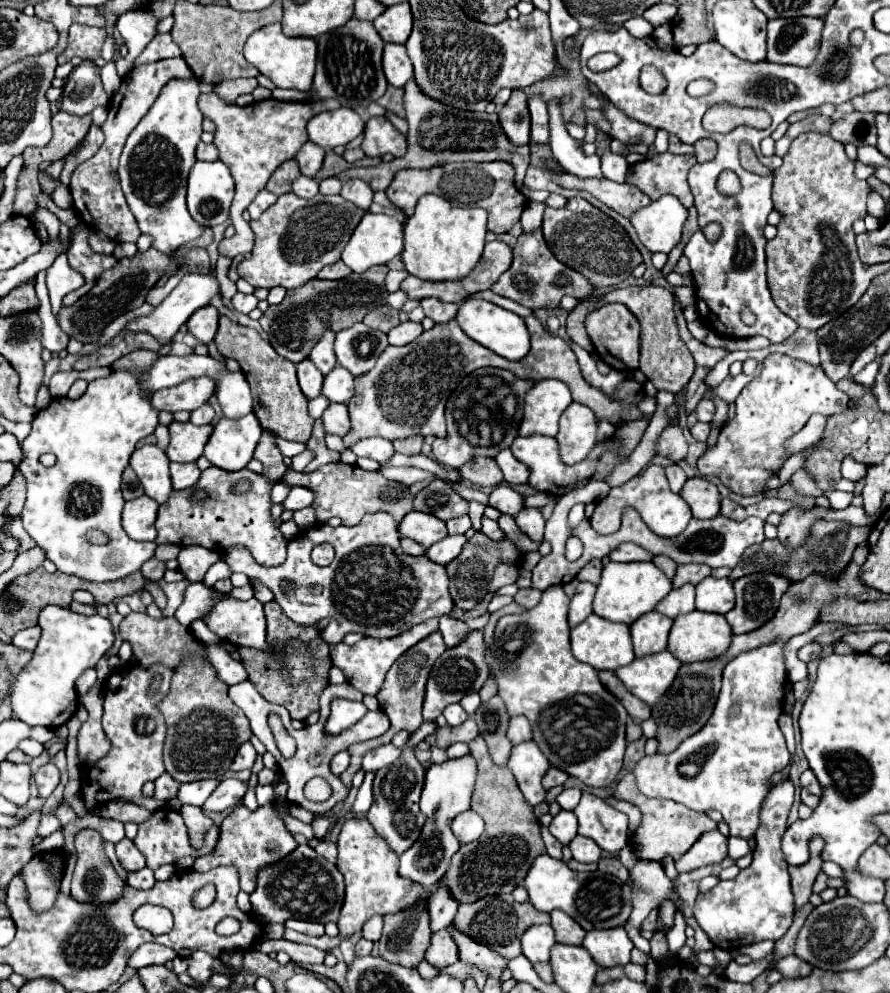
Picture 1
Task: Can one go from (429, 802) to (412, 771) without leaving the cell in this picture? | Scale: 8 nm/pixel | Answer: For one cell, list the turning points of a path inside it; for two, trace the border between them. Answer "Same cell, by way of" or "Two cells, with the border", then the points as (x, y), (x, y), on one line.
Two cells, with the border (399, 856), (416, 844), (424, 828), (425, 815), (419, 808), (419, 800), (423, 786), (425, 786), (427, 769)

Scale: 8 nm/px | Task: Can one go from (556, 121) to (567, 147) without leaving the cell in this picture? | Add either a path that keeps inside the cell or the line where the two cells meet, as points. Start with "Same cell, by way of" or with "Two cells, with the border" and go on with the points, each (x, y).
Same cell, by way of (559, 134)

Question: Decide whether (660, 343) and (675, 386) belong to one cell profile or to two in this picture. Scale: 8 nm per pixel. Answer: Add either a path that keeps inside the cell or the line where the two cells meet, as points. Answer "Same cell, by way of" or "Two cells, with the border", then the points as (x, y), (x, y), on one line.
Same cell, by way of (677, 360)

